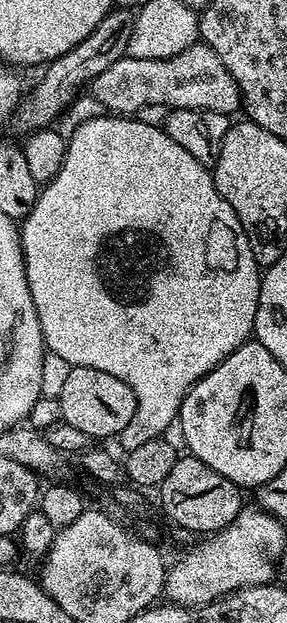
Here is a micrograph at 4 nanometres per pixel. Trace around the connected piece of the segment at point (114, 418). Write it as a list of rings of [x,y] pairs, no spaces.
[[[72,367],[58,401],[61,405],[62,422],[73,425],[73,429],[81,429],[81,433],[88,435],[92,441],[114,440],[125,429],[125,425],[133,421],[135,412],[133,389],[129,389],[125,381],[117,381],[113,373],[88,367]]]

